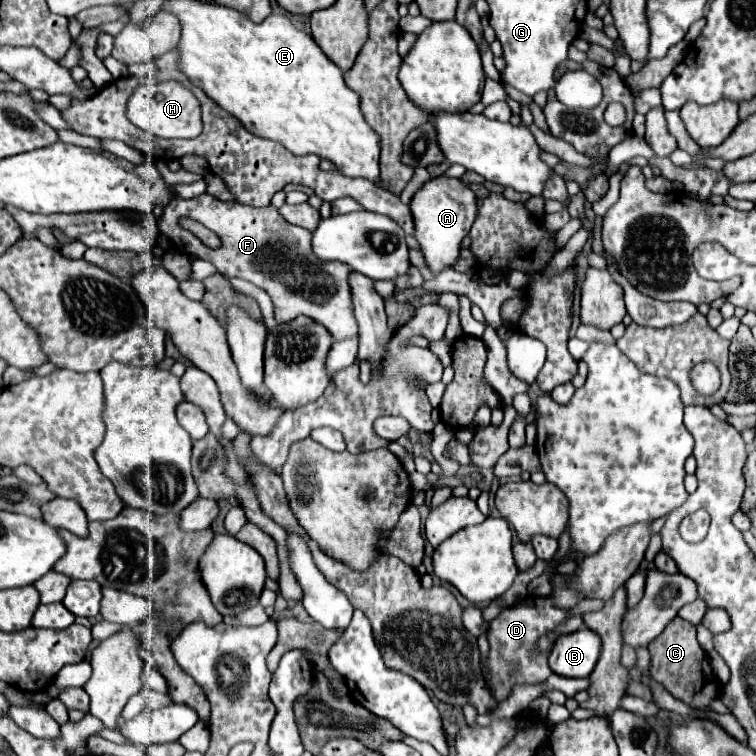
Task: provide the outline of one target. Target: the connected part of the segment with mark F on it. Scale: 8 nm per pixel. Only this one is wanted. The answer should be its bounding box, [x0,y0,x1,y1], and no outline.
[158,193,358,341]

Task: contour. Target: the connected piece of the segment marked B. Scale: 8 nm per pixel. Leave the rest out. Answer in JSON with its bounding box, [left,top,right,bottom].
[548,629,600,677]

